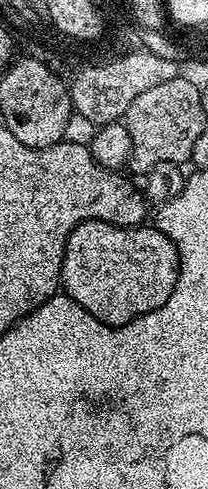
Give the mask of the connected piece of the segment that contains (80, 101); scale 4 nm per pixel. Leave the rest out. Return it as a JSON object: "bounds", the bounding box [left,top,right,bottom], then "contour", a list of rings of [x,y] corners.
{"bounds":[74,49,180,125],"contour":[[[149,49],[144,55],[131,55],[123,59],[118,67],[110,67],[110,71],[86,71],[80,75],[74,86],[74,99],[77,100],[77,114],[88,117],[97,125],[117,123],[125,116],[127,109],[140,97],[140,93],[153,89],[156,85],[164,85],[164,81],[179,78],[180,71],[170,59],[157,55],[154,49]]]}

